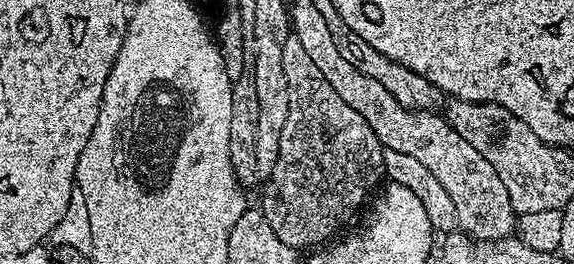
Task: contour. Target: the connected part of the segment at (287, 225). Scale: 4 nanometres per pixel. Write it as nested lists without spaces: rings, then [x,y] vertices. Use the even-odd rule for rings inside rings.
[[[286,37],[282,52],[284,77],[288,80],[288,120],[284,120],[284,132],[280,132],[280,152],[276,156],[276,164],[265,179],[260,209],[268,224],[272,224],[272,232],[276,232],[284,244],[295,248],[318,248],[329,243],[335,237],[333,234],[354,213],[357,215],[363,209],[368,195],[379,185],[384,147],[378,142],[376,132],[368,128],[368,120],[364,120],[356,108],[348,108],[348,104],[344,104],[344,100],[340,100],[340,96],[336,96],[326,83],[324,76],[320,76],[320,68],[312,64],[300,40]]]

